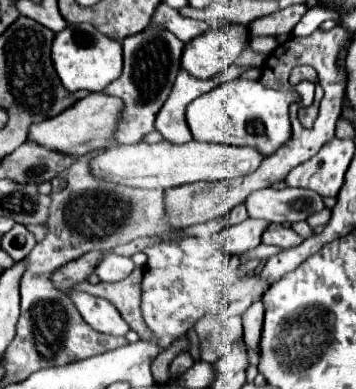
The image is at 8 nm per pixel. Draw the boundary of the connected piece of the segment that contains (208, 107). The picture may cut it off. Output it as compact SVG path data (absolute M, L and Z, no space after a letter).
M235 78L191 102L187 106L185 118L195 140L229 146L255 146L265 156L271 156L291 136L289 104L293 100L293 92L267 88L261 80Z

